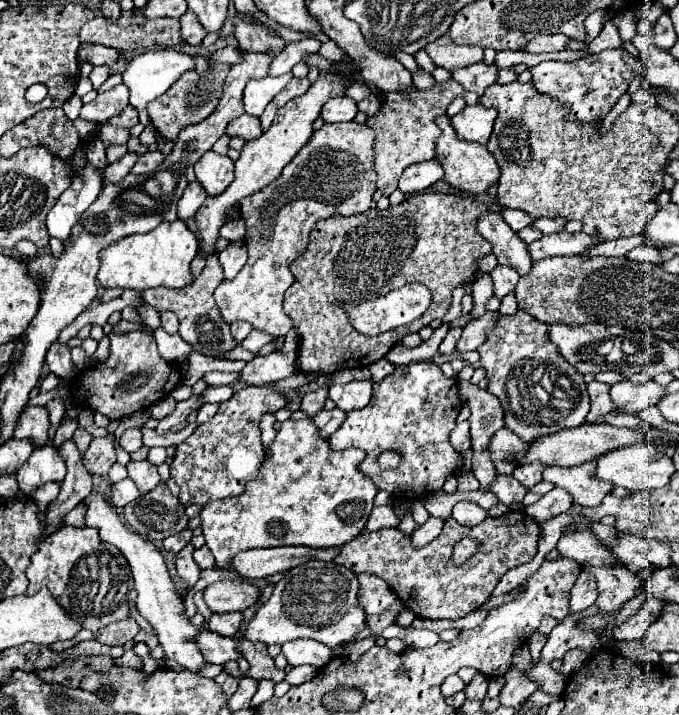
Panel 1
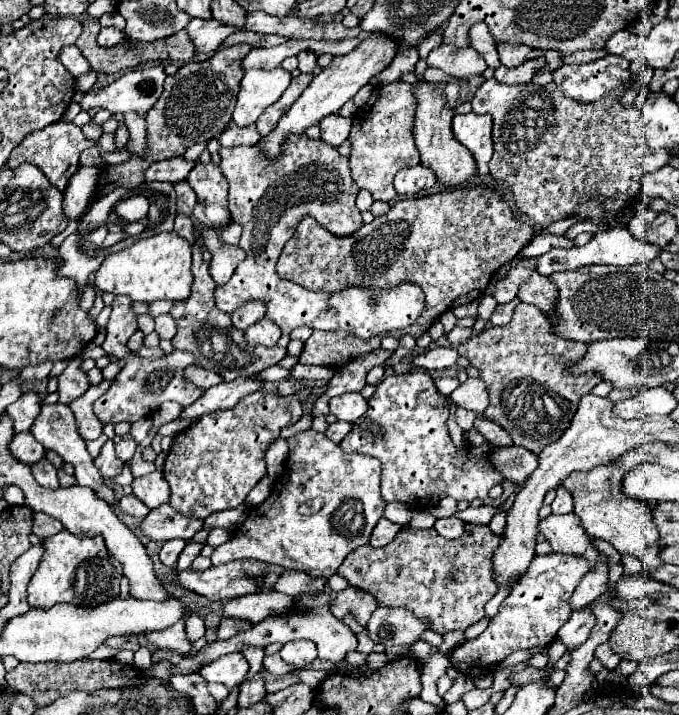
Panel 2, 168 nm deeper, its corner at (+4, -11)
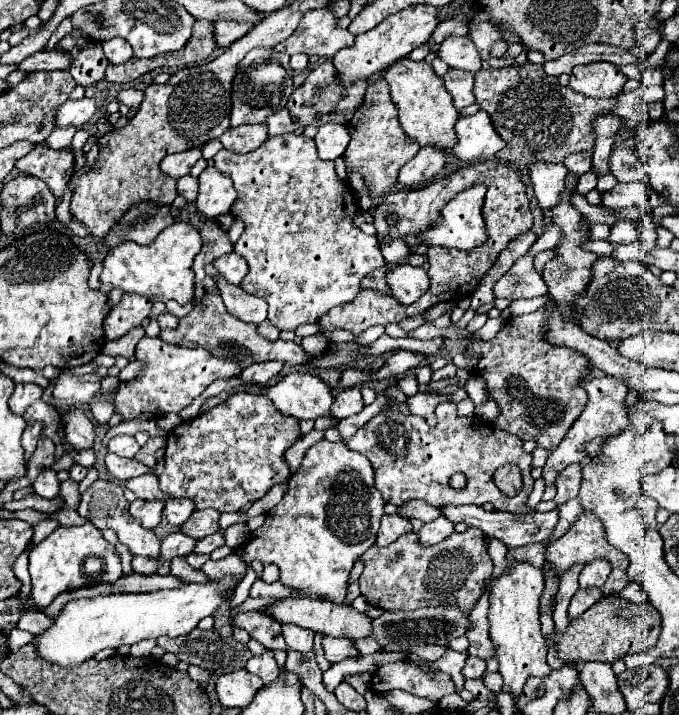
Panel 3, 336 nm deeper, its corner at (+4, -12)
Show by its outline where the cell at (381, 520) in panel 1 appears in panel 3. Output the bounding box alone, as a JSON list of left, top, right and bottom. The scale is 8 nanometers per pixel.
[377,514,411,548]

